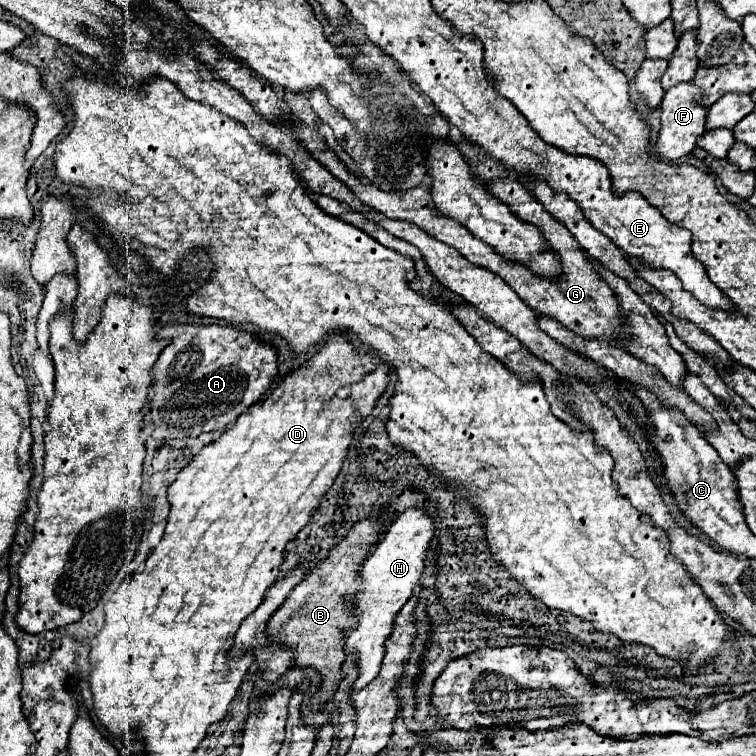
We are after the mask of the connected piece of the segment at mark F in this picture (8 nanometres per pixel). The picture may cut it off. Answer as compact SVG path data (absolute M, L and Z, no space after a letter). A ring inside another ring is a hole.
M682 82L672 86L662 100L662 130L658 136L658 154L664 160L678 160L688 156L696 148L696 140L706 132L708 108L702 102L702 88L696 88L692 82Z

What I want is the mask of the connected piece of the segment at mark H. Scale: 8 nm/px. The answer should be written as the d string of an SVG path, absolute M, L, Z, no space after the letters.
M412 506L412 508L404 510L396 518L396 522L392 522L392 526L388 528L386 536L376 546L374 554L364 562L364 566L362 566L364 580L360 582L364 586L364 592L356 594L356 612L358 612L360 620L358 620L358 626L346 630L346 640L344 640L346 654L356 654L358 656L358 680L356 680L352 692L358 692L360 688L364 688L378 674L382 658L384 658L384 640L388 640L388 636L392 634L392 628L394 628L394 622L396 622L396 614L406 604L406 600L412 596L412 590L416 588L416 584L418 584L418 580L420 580L420 576L424 572L424 558L426 558L426 552L430 548L430 540L434 538L434 530L436 530L436 526L428 518L426 510Z

